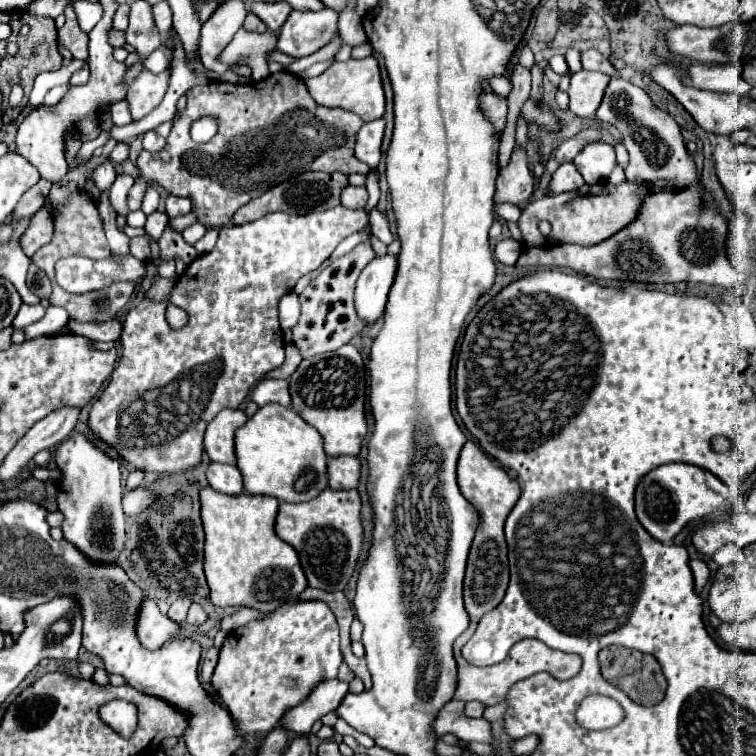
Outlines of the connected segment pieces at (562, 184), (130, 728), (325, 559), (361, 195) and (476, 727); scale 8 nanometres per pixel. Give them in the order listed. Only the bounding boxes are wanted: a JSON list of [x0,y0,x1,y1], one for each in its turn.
[[549,163,583,193],[99,700,137,737],[275,487,365,591],[341,187,369,209],[433,701,491,743]]

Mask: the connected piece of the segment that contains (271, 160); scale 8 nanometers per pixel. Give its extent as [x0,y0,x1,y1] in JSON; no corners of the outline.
[129,71,369,227]

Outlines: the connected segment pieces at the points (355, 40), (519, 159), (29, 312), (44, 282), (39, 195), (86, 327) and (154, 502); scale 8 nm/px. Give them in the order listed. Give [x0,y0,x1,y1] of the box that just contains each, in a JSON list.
[[339,7,367,47],[495,145,533,205],[13,303,45,329],[27,263,51,297],[13,179,51,219],[67,317,123,343],[123,487,167,517]]

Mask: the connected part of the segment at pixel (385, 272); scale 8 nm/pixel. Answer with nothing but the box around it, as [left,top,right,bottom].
[355,255,397,325]

